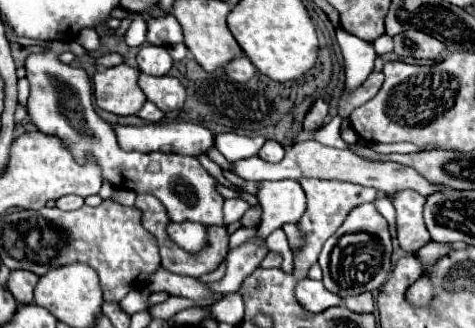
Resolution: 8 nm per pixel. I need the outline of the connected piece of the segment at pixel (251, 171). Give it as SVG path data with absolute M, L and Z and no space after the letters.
M300 142L294 146L286 148L286 154L282 158L282 162L278 164L270 164L260 160L258 156L252 158L244 158L232 164L234 166L234 174L238 174L242 180L300 180L300 178L326 178L326 180L346 180L346 182L354 182L360 186L370 186L376 188L380 194L392 194L404 188L416 190L422 196L430 196L436 192L442 192L444 186L440 184L432 184L428 182L420 172L416 172L410 166L402 166L396 162L368 162L356 154L352 154L350 150L338 150L338 148L330 148L330 146L322 146L318 142Z

